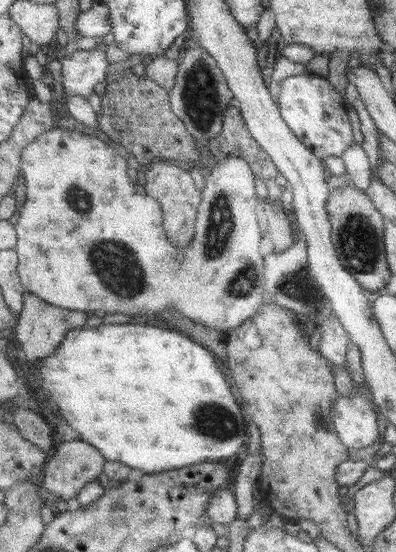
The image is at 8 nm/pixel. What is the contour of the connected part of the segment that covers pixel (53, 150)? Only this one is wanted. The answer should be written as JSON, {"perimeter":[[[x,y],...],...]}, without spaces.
{"perimeter":[[[54,127],[51,131],[44,133],[40,139],[31,143],[28,149],[24,151],[23,170],[25,170],[25,180],[28,188],[27,203],[20,211],[21,218],[17,224],[20,241],[16,250],[20,253],[19,271],[25,288],[31,291],[33,295],[39,295],[41,299],[51,303],[51,305],[63,307],[67,310],[85,312],[103,310],[107,315],[109,313],[119,313],[141,315],[141,317],[151,317],[151,319],[155,315],[165,313],[165,311],[179,311],[179,313],[189,316],[192,319],[191,321],[213,327],[213,329],[217,329],[224,334],[226,331],[242,327],[249,319],[257,315],[257,311],[266,303],[263,299],[263,290],[266,285],[263,277],[264,255],[259,250],[259,243],[261,243],[263,237],[262,225],[260,224],[262,220],[259,213],[261,203],[255,193],[255,177],[245,158],[236,155],[236,153],[230,153],[225,159],[216,161],[215,167],[210,167],[211,172],[205,178],[204,201],[200,207],[196,239],[185,251],[177,249],[177,245],[173,245],[169,241],[167,233],[165,233],[165,216],[162,203],[151,195],[137,193],[137,187],[127,173],[128,163],[127,159],[123,158],[123,155],[113,147],[112,143],[106,143],[95,135],[86,135],[79,131],[70,131],[61,127]]]}

